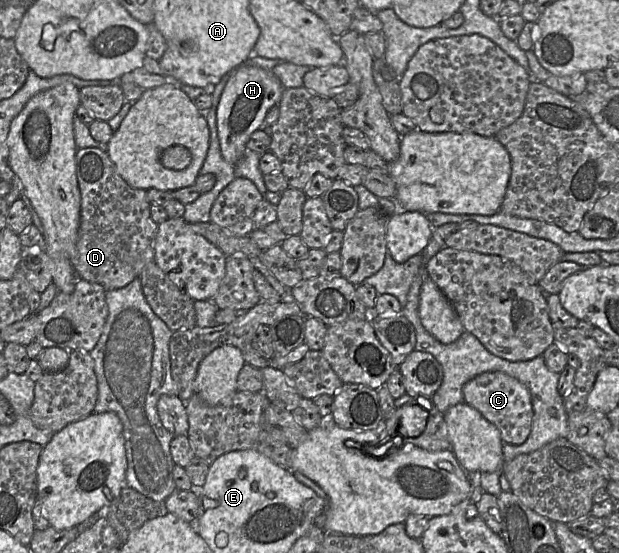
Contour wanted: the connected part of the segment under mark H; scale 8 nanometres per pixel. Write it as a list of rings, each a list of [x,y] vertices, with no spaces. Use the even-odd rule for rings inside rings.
[[[251,65],[239,66],[228,80],[217,107],[217,131],[221,154],[230,164],[242,158],[251,134],[260,129],[268,111],[279,104],[284,87],[270,70]]]

